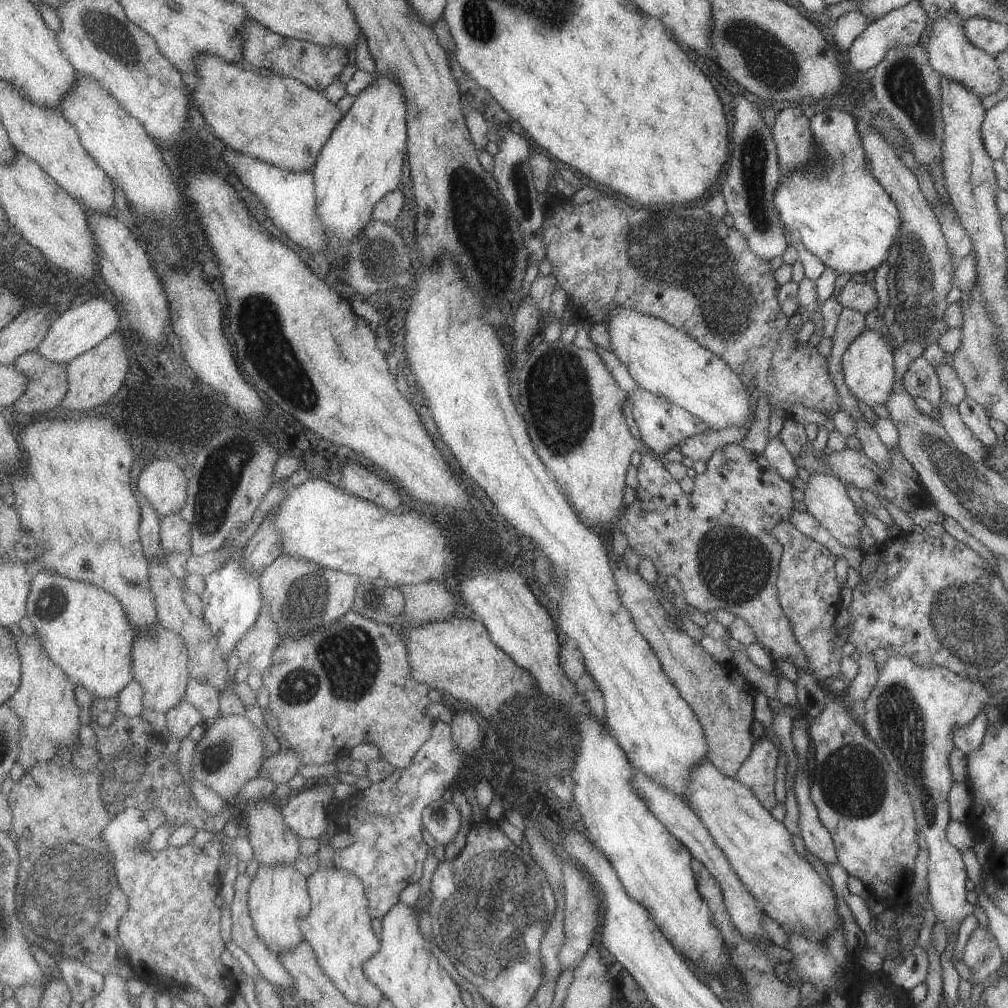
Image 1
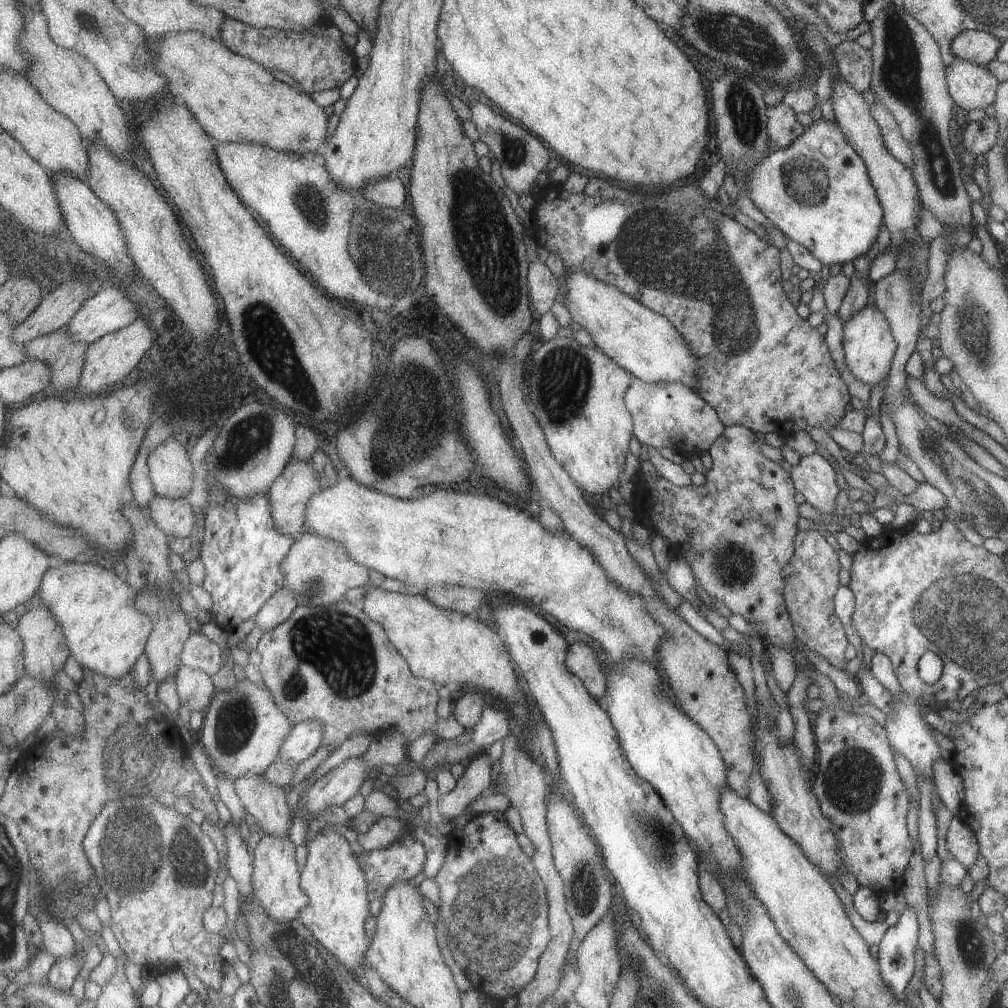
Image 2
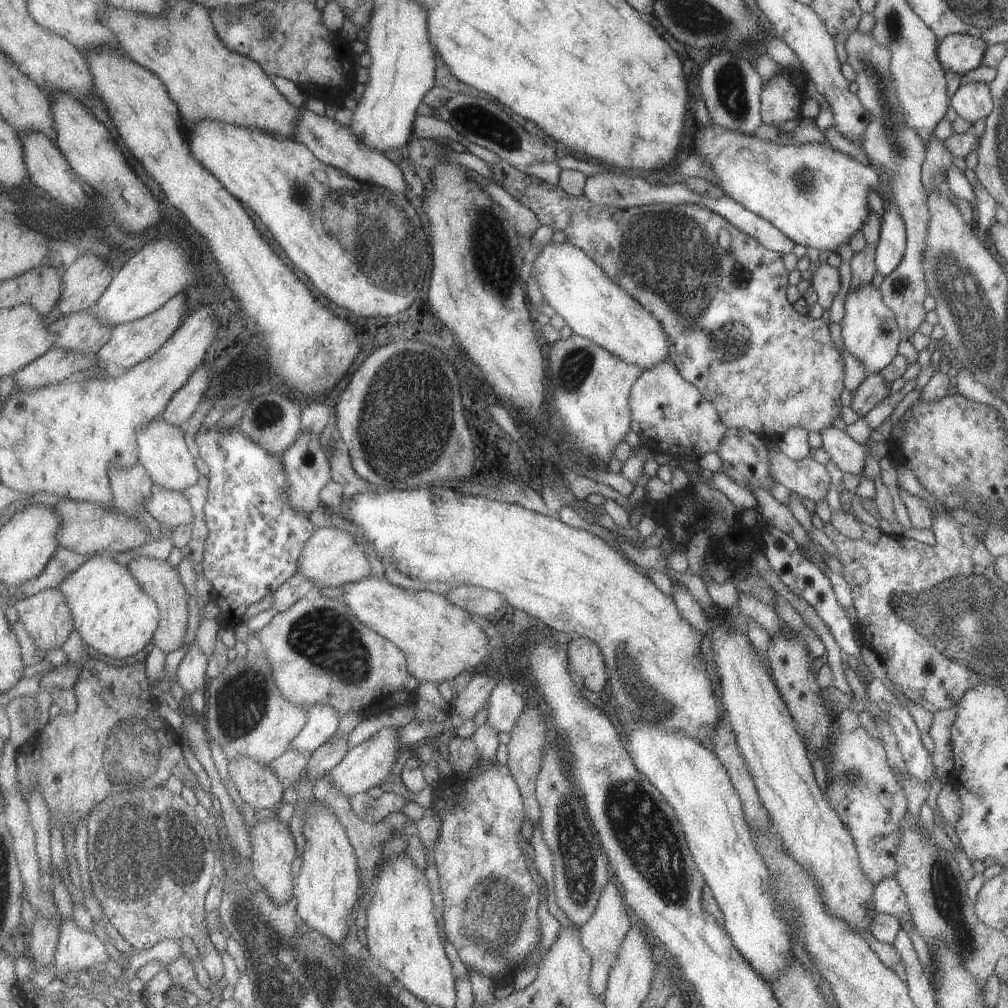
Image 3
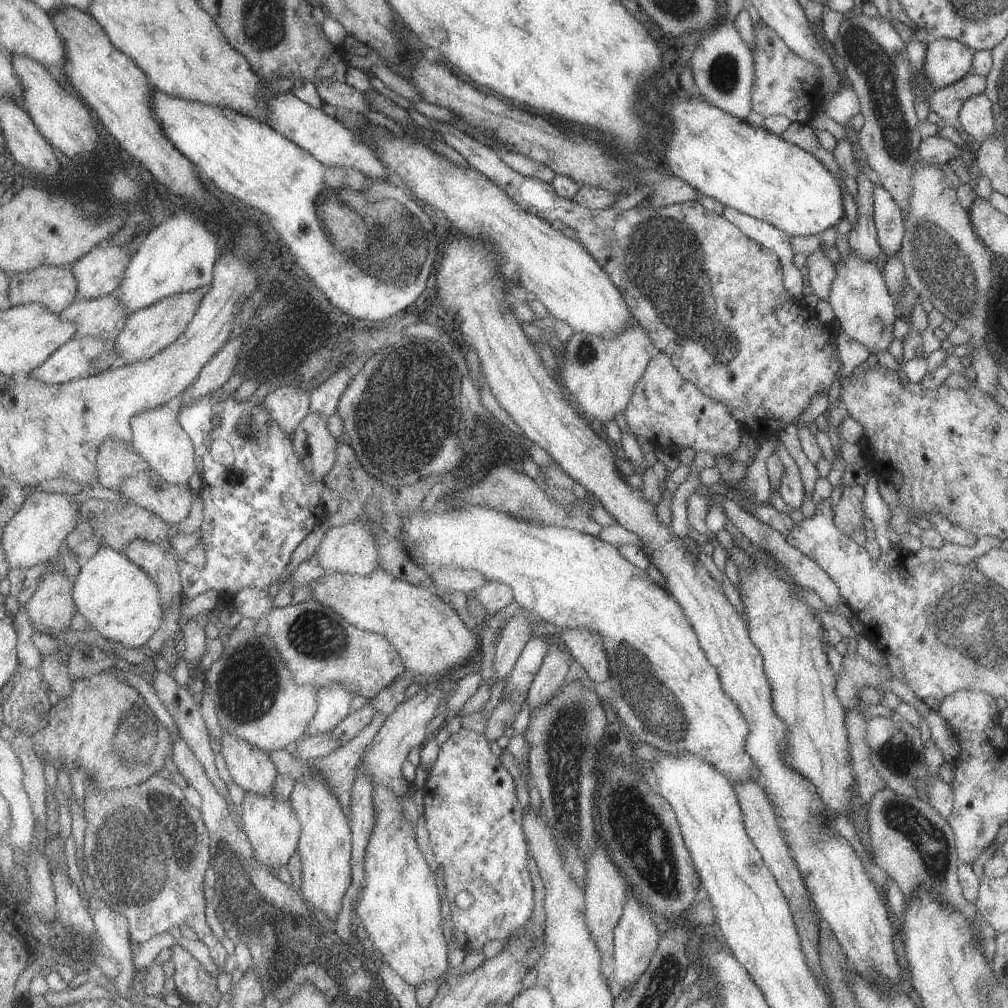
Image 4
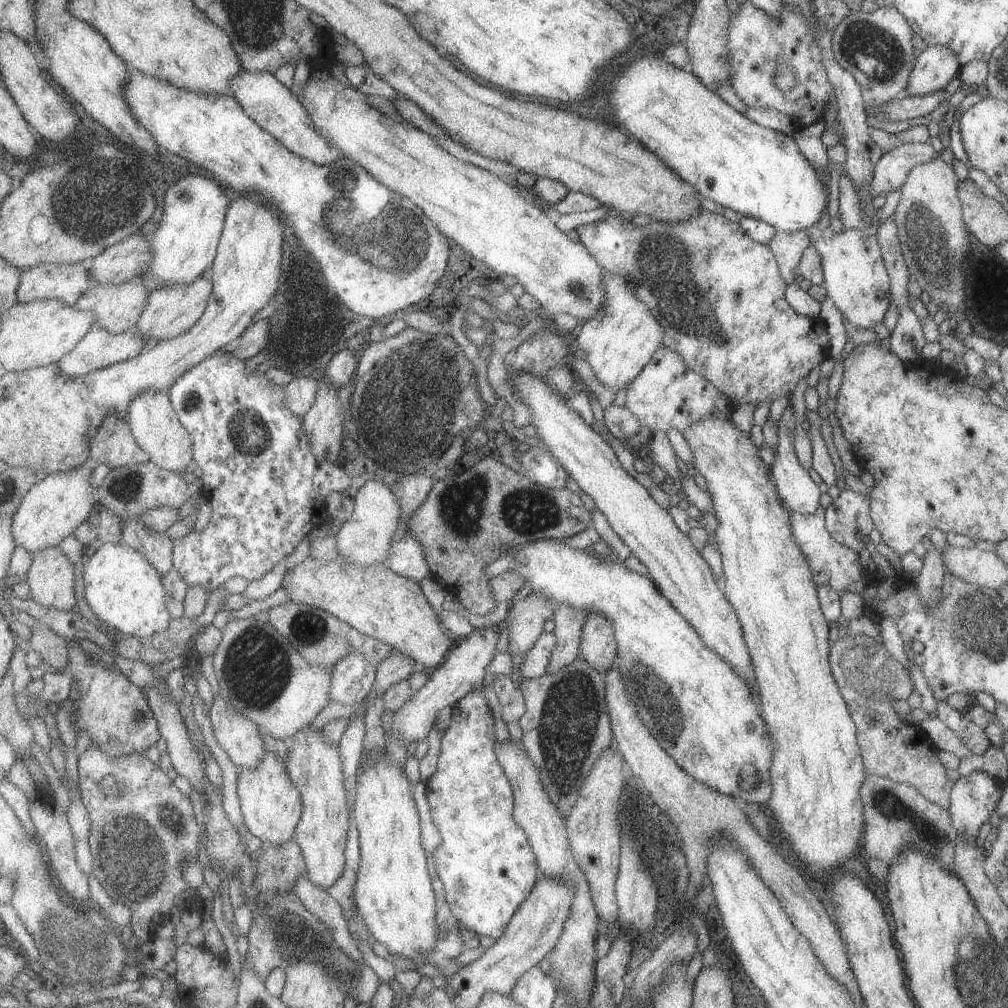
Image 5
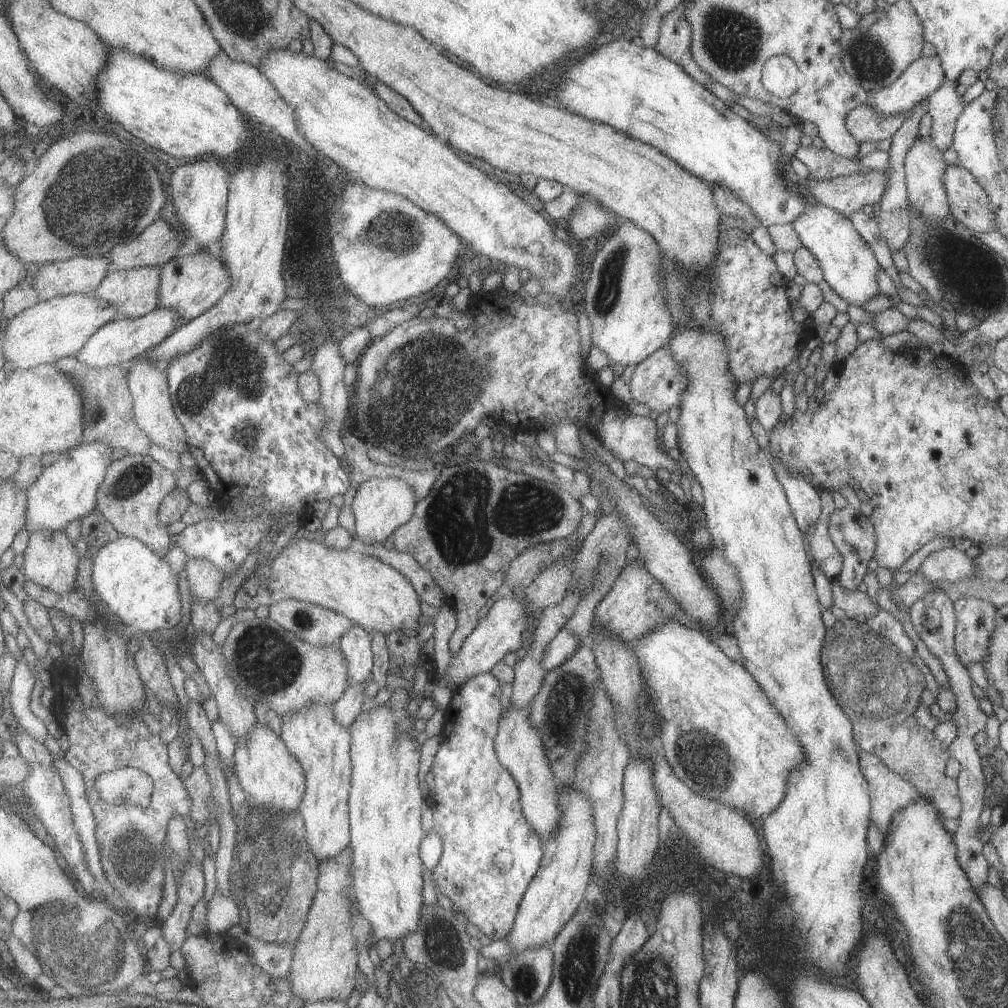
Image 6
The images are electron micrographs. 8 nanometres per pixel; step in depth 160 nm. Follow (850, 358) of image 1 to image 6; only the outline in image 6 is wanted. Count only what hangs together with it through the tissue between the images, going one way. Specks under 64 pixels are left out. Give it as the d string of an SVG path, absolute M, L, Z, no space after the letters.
M804 201L802 213L790 222L800 243L813 253L825 282L836 294L847 304L860 307L880 292L875 278L875 271L879 266L874 254L846 216L828 206L819 203L809 205Z

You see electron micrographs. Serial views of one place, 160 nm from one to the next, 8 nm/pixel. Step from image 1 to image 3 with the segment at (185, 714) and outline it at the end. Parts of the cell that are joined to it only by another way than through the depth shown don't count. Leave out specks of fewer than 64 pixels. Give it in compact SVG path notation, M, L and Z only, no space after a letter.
M195 640L190 646L188 655L182 660L177 677L185 692L187 692L187 696L195 690L205 688L209 668L208 657L208 654L203 652L200 644Z

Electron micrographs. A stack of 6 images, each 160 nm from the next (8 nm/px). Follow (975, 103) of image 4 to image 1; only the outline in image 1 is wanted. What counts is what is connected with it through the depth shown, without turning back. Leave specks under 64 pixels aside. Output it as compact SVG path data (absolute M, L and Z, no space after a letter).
M948 12L942 13L928 23L931 29L931 38L926 44L928 63L938 75L969 89L975 96L981 97L996 93L1002 83L997 63L992 56L975 48L965 38L962 22L963 20L957 13Z

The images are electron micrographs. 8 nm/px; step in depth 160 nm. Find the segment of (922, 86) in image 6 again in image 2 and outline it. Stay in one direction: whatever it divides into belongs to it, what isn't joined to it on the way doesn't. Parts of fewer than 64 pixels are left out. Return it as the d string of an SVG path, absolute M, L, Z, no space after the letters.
M964 30L958 32L949 43L950 53L955 59L963 59L976 65L985 66L995 58L1002 42L981 31Z

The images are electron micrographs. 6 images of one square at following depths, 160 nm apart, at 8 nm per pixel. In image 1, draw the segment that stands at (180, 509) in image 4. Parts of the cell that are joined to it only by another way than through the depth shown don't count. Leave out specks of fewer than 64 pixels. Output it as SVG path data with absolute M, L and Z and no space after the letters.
M181 513L162 516L160 527L160 539L167 552L192 553L192 526Z

